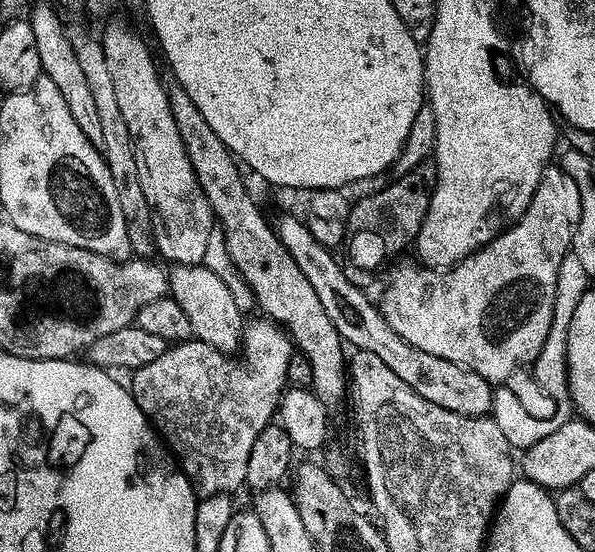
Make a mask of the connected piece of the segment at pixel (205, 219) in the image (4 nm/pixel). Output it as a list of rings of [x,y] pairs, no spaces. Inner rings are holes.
[[[129,25],[107,26],[105,37],[100,38],[100,43],[107,59],[111,84],[115,87],[119,112],[127,122],[127,131],[131,131],[135,164],[139,166],[139,183],[143,183],[143,195],[147,195],[147,203],[151,203],[153,237],[157,241],[157,253],[165,256],[173,265],[200,265],[207,255],[207,243],[215,231],[215,218],[203,191],[197,187],[191,159],[187,159],[187,147],[183,147],[179,127],[175,127],[175,115],[171,115],[169,91],[166,82],[161,82],[161,73],[153,62],[153,53],[149,50],[148,43]]]

